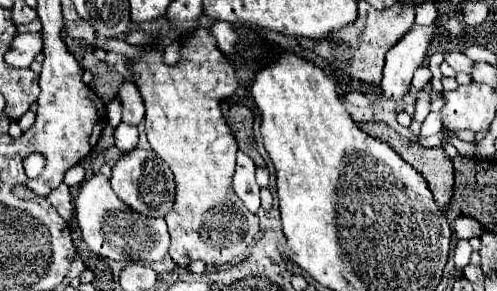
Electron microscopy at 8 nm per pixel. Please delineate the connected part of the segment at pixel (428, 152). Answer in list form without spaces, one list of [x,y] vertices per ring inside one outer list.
[[[363,122],[363,124],[359,124],[359,128],[361,128],[363,132],[367,132],[369,136],[379,138],[381,142],[389,144],[405,162],[409,162],[409,164],[427,180],[427,186],[429,186],[429,190],[431,190],[431,194],[433,194],[437,206],[443,208],[443,206],[449,204],[449,200],[451,200],[451,196],[453,196],[453,162],[451,162],[451,158],[445,154],[445,150],[443,150],[441,146],[437,146],[437,148],[425,148],[425,146],[417,144],[417,142],[411,142],[411,140],[399,136],[399,134],[397,134],[391,126],[387,126],[385,122]]]

